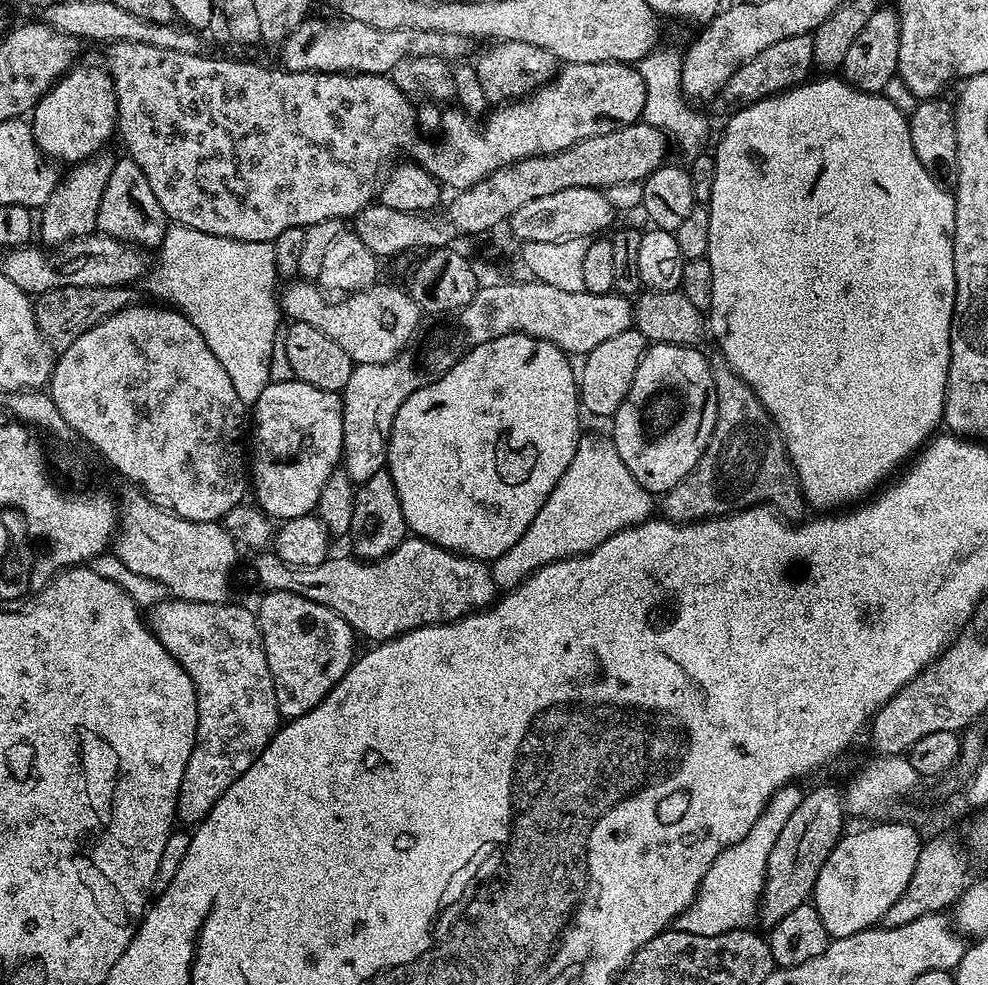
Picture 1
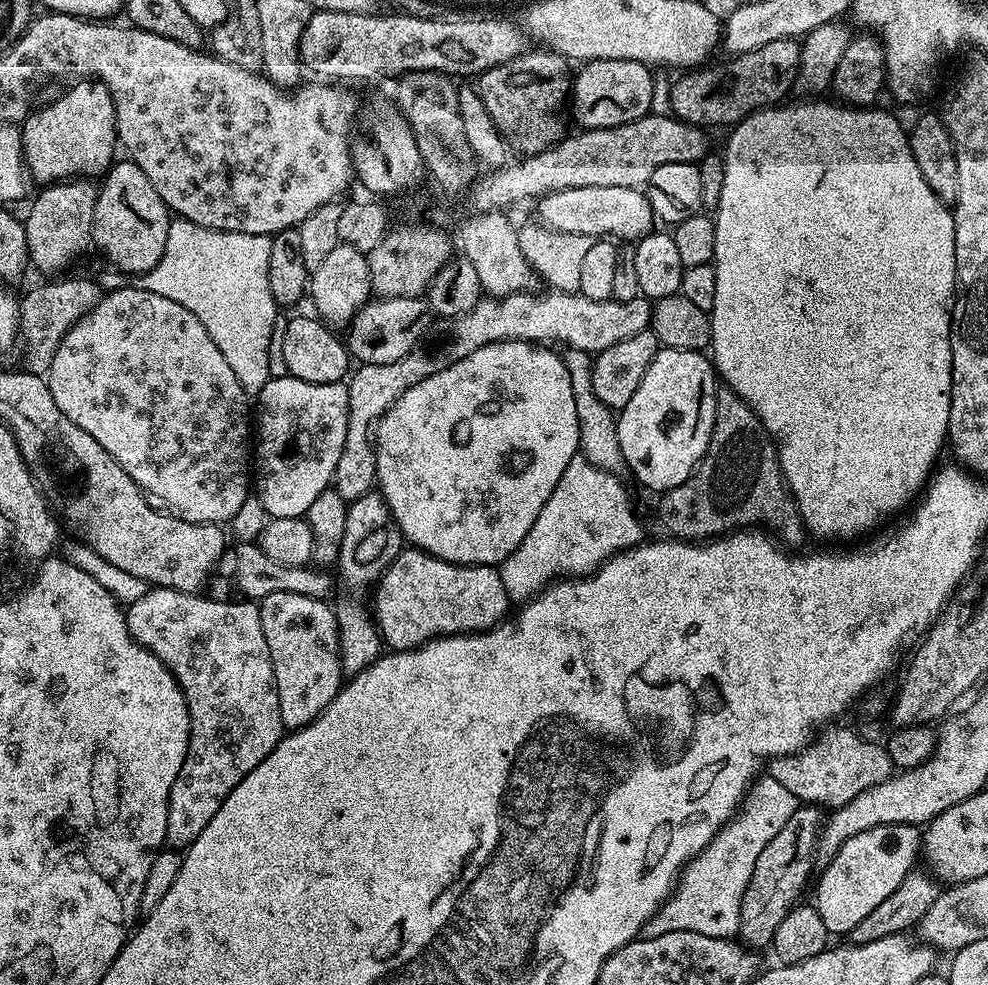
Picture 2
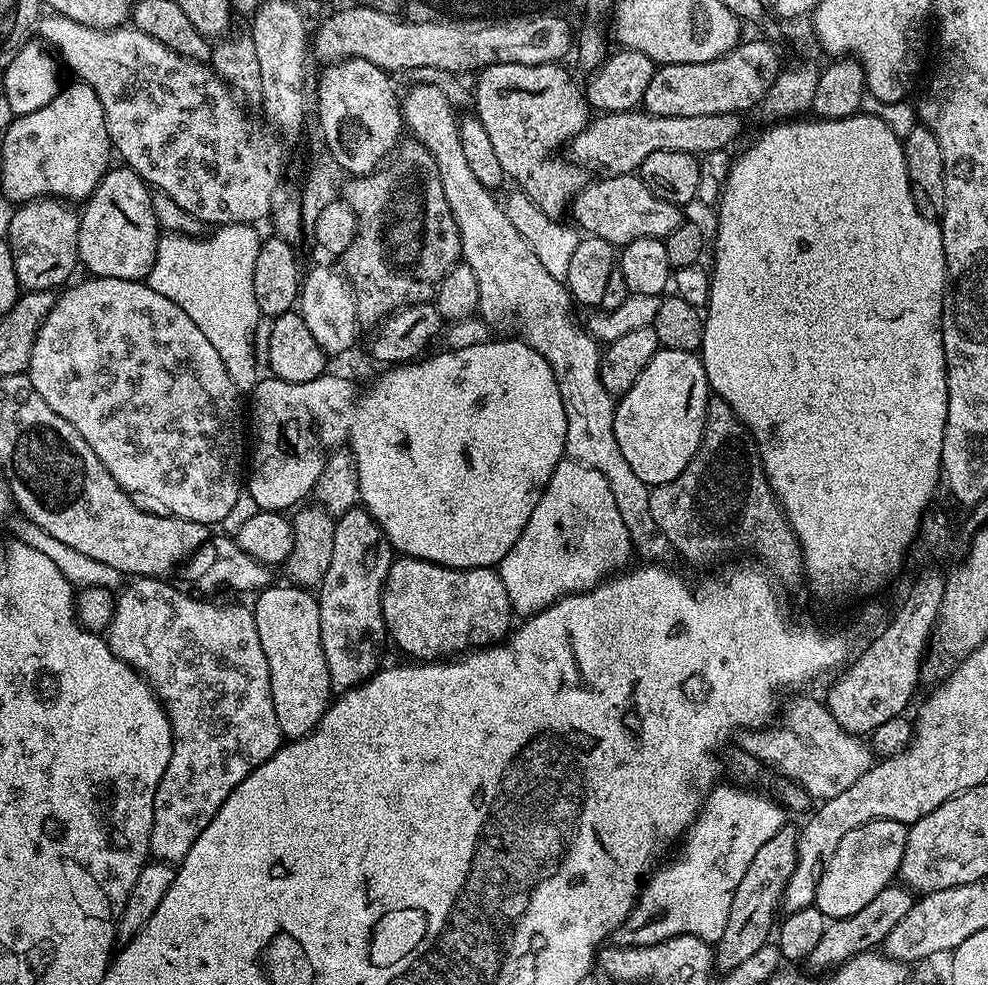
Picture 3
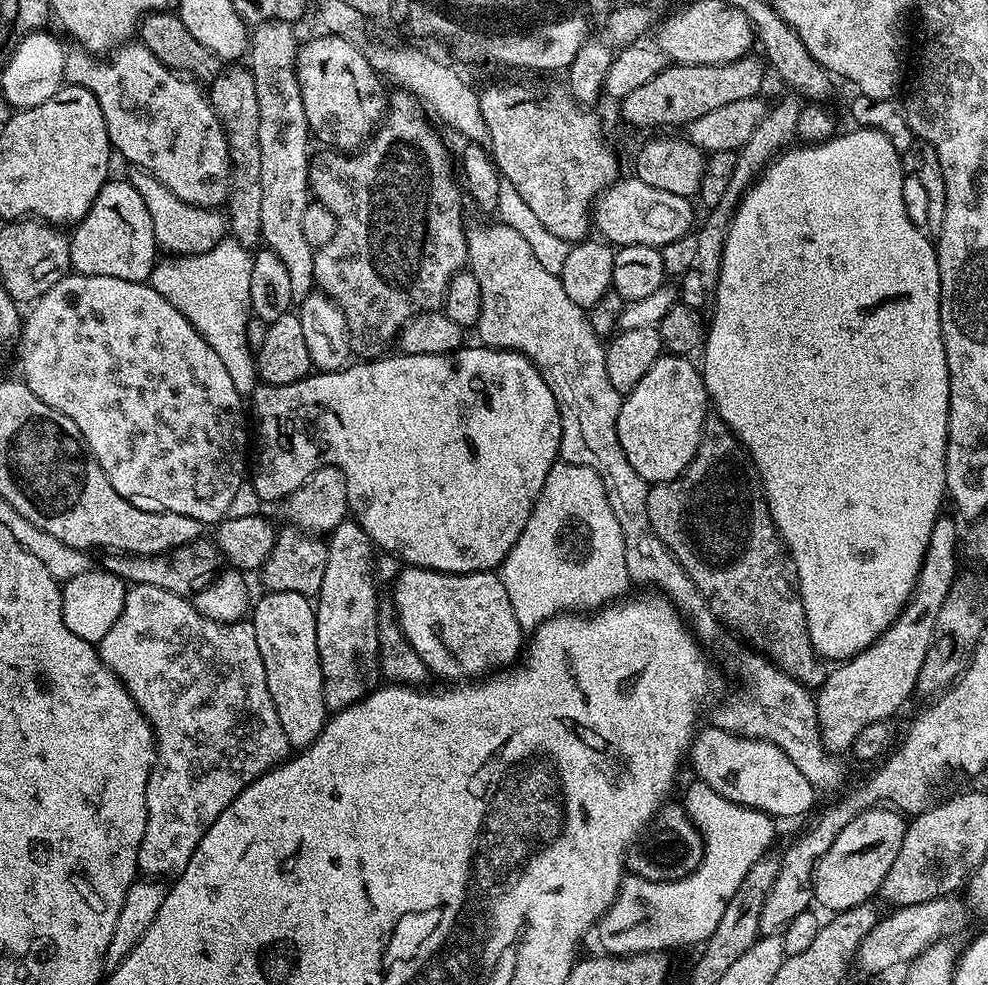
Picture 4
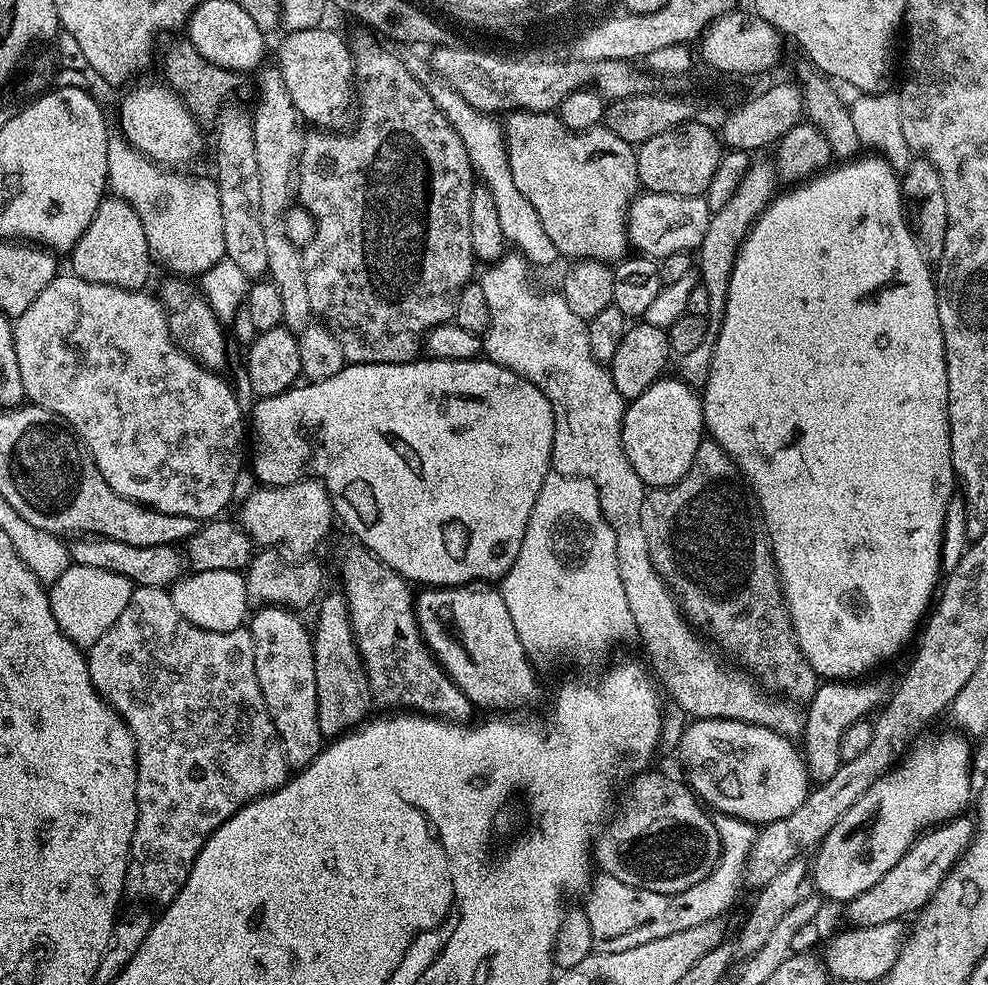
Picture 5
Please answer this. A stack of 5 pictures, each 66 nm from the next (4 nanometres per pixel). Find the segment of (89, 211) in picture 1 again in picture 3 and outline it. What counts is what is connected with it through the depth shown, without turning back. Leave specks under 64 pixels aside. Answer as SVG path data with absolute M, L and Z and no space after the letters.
M59 198L29 200L17 208L20 209L8 220L6 239L16 257L16 277L21 289L46 292L67 285L73 279L72 271L80 264L78 234L81 213L77 209L75 212L71 203Z

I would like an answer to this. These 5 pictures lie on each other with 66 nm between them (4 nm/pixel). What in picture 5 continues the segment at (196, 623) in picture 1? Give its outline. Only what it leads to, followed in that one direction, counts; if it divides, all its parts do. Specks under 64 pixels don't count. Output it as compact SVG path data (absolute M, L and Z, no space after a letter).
M133 587L130 602L126 602L126 610L118 614L118 622L94 642L92 648L87 649L88 669L92 685L97 692L108 701L108 705L124 719L124 724L132 732L136 743L136 805L138 806L138 822L132 839L132 854L128 857L128 876L124 879L127 895L136 900L153 900L159 906L166 906L176 897L178 890L186 882L190 870L194 866L194 858L202 850L196 848L198 838L206 843L206 832L216 822L226 822L242 806L246 806L259 796L268 792L275 792L287 782L290 775L290 765L284 747L280 744L278 734L274 730L274 722L266 710L266 702L262 698L262 686L258 686L258 674L254 670L254 642L251 631L247 627L230 630L229 633L215 633L213 630L200 629L192 625L178 614L177 607L171 601L170 591L162 588Z

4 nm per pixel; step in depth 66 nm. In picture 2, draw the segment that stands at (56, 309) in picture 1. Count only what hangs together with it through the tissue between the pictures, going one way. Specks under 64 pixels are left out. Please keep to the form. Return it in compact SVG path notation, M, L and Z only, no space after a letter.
M52 278L48 284L40 284L32 288L23 297L19 297L20 306L20 330L19 335L28 343L32 351L31 367L37 373L47 373L52 365L52 355L58 350L62 338L70 331L81 318L94 310L94 306L100 301L102 289L92 280L60 280L64 278Z

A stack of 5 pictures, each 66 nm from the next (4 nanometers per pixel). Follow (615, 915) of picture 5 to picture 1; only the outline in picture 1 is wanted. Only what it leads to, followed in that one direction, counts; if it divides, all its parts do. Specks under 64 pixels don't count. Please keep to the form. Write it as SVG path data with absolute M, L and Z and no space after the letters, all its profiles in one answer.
M784 794L768 801L758 822L754 822L750 834L746 834L746 838L731 844L726 850L722 850L722 854L718 854L718 858L714 858L710 870L706 870L702 878L694 902L682 915L676 917L675 931L717 936L735 928L748 928L751 920L757 919L760 895L764 893L768 855L774 846L774 838L778 838L778 830L782 830L786 822L789 811L790 800L787 800Z

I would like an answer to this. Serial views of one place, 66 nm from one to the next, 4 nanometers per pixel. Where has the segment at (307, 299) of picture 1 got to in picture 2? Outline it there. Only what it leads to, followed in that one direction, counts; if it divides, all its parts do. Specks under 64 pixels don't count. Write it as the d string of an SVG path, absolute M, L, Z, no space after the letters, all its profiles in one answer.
M415 296L369 299L357 310L356 317L346 328L346 347L351 359L360 364L385 364L406 358L406 354L410 354L412 347L424 334L424 308L426 312L425 301Z

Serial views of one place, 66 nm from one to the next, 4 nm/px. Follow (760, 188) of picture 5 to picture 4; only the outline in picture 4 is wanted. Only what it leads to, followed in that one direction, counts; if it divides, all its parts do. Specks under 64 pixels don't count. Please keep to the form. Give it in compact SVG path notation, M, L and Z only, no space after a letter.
M787 94L776 105L772 104L770 110L765 114L757 129L750 135L750 140L742 145L738 151L734 174L730 178L730 186L726 186L726 194L722 194L722 202L714 206L707 213L700 232L695 233L698 242L698 262L695 271L702 274L702 282L706 282L709 290L715 289L716 280L720 277L720 263L722 262L722 252L728 234L728 227L732 224L732 215L736 213L736 207L740 205L740 200L745 192L752 187L754 181L760 173L780 155L784 149L797 139L798 114L802 107L801 97L795 94Z

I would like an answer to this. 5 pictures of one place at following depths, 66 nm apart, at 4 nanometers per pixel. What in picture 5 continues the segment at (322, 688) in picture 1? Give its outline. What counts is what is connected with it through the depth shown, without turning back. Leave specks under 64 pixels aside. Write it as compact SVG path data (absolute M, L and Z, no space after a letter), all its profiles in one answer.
M260 606L251 613L250 631L254 642L254 670L258 674L258 686L262 686L266 710L274 722L289 765L299 770L318 758L322 737L318 730L312 632L309 625L307 628L296 616L299 615L290 608Z

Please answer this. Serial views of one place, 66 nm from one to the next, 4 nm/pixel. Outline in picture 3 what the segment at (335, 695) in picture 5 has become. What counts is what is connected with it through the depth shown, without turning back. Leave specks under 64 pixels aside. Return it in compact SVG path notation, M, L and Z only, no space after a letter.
M357 506L338 517L334 532L334 555L330 558L330 570L326 570L323 582L318 585L322 648L330 670L333 693L349 692L350 689L358 687L364 681L375 676L382 667L380 651L384 648L384 640L386 644L389 639L388 628L384 625L382 598L384 597L384 583L388 580L393 559L392 543L388 541L376 519L365 508Z

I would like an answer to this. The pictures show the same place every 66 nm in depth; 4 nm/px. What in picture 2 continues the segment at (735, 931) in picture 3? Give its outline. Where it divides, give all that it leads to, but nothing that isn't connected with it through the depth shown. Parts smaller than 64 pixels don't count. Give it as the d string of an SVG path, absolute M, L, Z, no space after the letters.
M797 806L794 814L790 814L789 820L786 821L786 826L782 826L782 830L778 830L778 834L774 834L774 838L766 842L762 854L758 854L750 886L746 886L746 894L742 898L738 933L741 945L753 950L767 949L774 938L774 930L778 930L782 918L786 918L788 911L796 907L803 897L800 895L803 894L808 879L809 884L813 879L816 838L824 826L825 819L825 813L819 807Z

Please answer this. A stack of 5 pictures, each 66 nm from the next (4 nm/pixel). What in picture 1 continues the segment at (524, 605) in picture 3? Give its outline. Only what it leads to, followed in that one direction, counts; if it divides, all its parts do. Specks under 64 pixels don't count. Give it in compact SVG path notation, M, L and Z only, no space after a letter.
M581 435L574 458L570 458L566 474L558 478L558 486L550 490L546 506L534 514L534 522L530 522L526 534L522 534L522 538L518 538L518 542L514 542L506 554L491 561L497 589L516 588L531 572L537 572L542 566L593 552L602 546L602 542L606 542L606 538L653 519L652 500L653 493L643 488L634 474L626 470L626 462L618 458L618 450L611 438L607 435Z

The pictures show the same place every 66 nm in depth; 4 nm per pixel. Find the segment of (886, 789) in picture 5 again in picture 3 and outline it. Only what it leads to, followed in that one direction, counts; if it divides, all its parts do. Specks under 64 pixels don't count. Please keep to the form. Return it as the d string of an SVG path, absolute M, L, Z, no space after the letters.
M871 820L858 826L858 830L850 830L850 834L842 838L838 850L834 850L834 854L828 857L825 863L824 873L818 882L818 894L814 905L816 909L829 921L858 914L862 906L867 906L874 898L878 898L878 894L882 894L882 890L897 879L907 837L908 828L893 820Z

